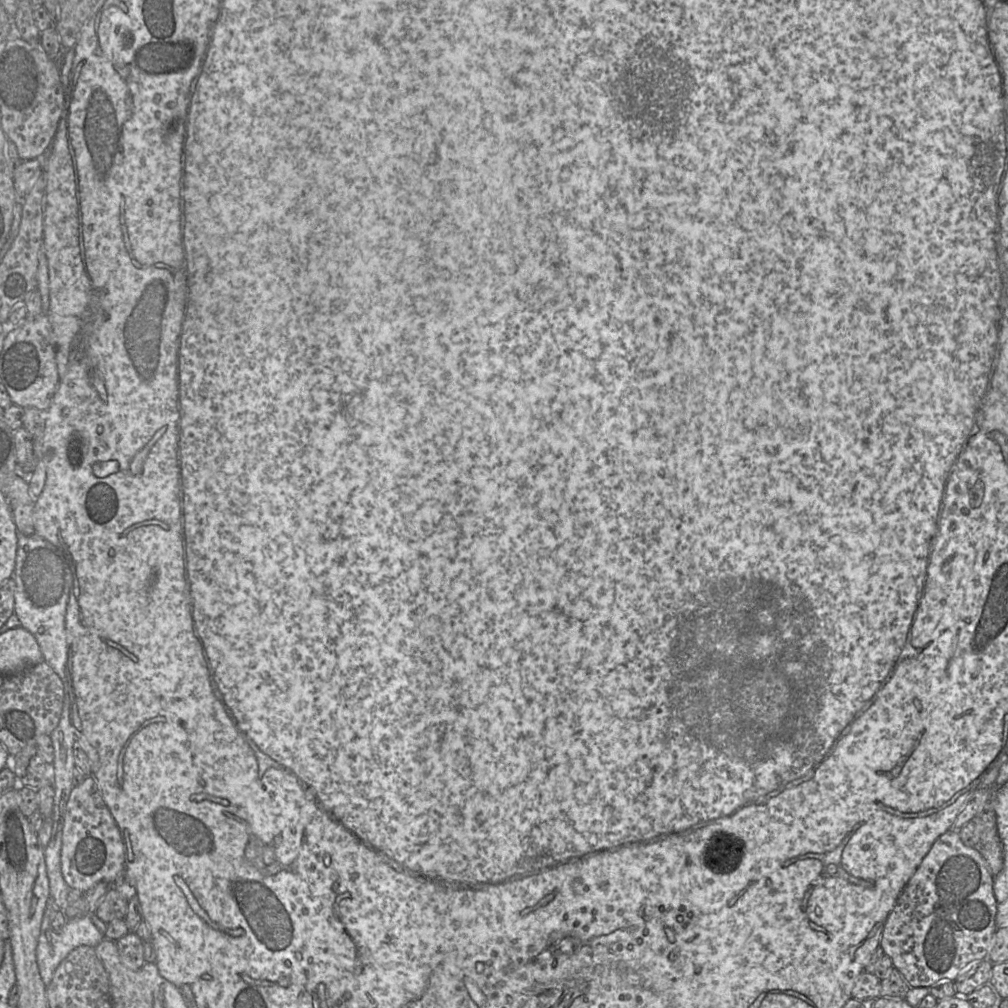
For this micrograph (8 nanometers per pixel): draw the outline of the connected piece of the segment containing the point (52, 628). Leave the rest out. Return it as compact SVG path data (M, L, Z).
M36 532L31 536L18 536L12 579L15 581L15 614L21 627L35 636L43 655L51 657L51 666L63 671L70 655L66 622L71 593L77 584L75 560Z

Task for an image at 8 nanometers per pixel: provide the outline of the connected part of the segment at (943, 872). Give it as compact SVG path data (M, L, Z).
M950 829L934 841L889 913L879 943L910 987L929 988L940 980L955 981L970 966L989 958L997 930L993 884L986 861L976 848L961 841L958 831Z

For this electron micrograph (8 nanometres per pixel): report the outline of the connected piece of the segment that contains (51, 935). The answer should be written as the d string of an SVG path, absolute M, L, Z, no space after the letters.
M48 898L46 909L43 915L40 935L36 949L36 959L40 976L46 986L51 982L54 972L59 964L67 957L67 955L80 946L97 946L104 938L102 933L92 922L90 915L83 914L78 917L68 919L67 923L61 931L54 931L49 923L48 910L61 911L55 903Z

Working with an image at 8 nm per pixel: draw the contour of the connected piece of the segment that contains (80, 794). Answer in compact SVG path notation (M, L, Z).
M93 777L73 787L65 806L61 838L61 872L70 889L83 893L101 882L111 883L125 864L125 843Z

